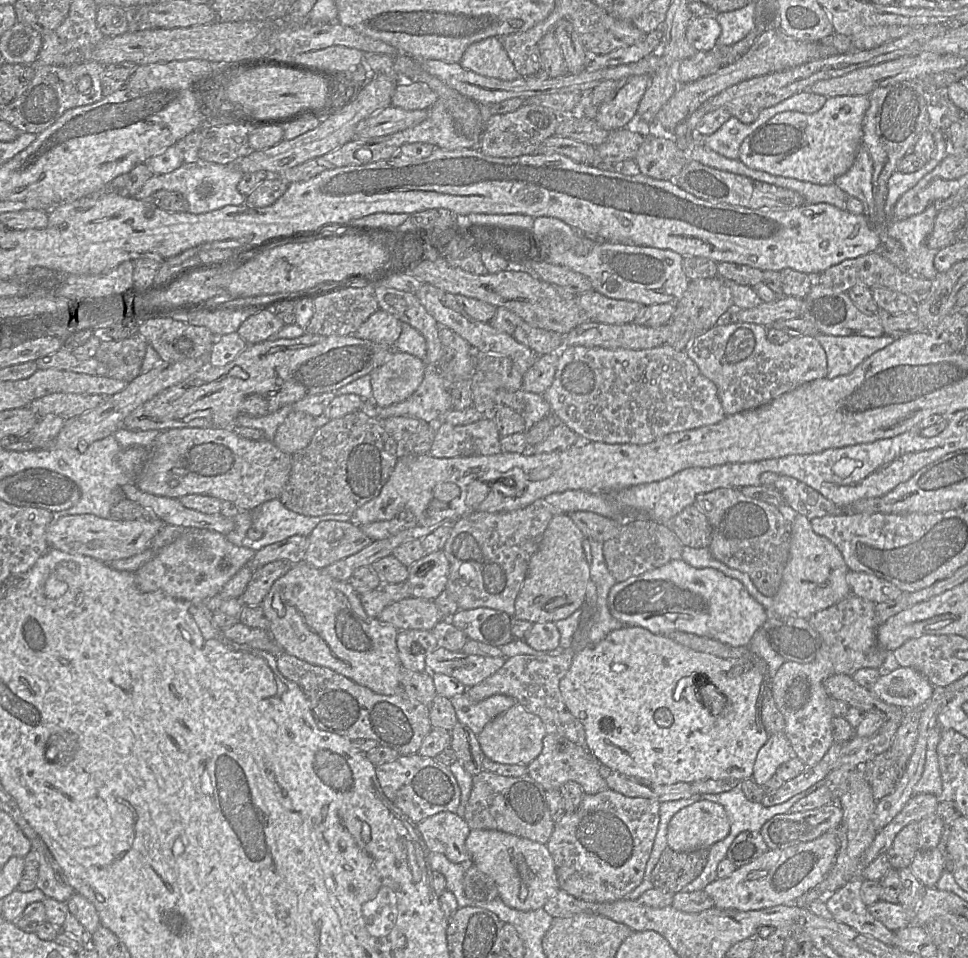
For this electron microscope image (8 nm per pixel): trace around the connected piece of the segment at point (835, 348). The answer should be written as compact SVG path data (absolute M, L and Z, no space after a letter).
M816 334L815 338L825 350L829 379L851 373L872 354L895 341L886 334L879 337Z

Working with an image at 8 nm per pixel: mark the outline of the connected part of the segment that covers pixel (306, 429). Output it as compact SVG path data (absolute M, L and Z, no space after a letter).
M291 411L278 427L272 442L282 452L292 455L310 444L317 429L313 416Z

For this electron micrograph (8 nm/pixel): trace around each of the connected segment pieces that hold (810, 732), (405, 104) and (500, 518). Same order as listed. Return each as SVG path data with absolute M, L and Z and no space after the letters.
M854 594L840 602L811 615L807 620L819 633L822 644L811 662L784 662L770 681L774 702L785 720L784 733L805 767L816 765L834 743L831 732L833 712L829 695L823 682L834 674L852 676L862 668L880 668L887 652L877 641L877 627L874 602Z
M426 84L397 85L391 105L405 110L428 110L438 100L438 95Z
M542 498L522 509L504 513L477 511L453 522L443 548L449 562L445 590L459 610L486 607L513 617L515 600L529 561L537 551L549 522L560 513L563 512Z

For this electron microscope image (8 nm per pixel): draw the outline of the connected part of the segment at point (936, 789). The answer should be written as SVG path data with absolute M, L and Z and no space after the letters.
M936 726L927 739L925 763L919 781L913 787L913 794L932 794L938 798L942 795L942 780L938 766L937 745L941 728Z

